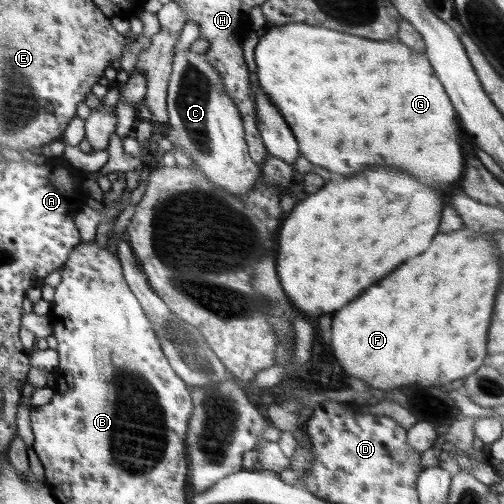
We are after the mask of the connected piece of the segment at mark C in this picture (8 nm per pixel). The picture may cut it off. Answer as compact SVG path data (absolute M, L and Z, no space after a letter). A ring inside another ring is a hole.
M189 48L175 53L167 84L170 130L165 136L175 146L182 148L215 186L236 196L246 196L262 170L250 157L240 111L225 93L220 80L205 53L192 53Z

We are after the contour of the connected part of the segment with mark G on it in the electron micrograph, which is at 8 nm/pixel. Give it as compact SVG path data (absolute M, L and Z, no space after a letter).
M292 23L268 27L265 35L259 38L254 49L254 60L257 66L259 88L267 94L272 104L283 115L284 122L288 126L292 126L291 131L300 144L299 150L302 152L302 156L306 160L310 160L312 164L318 164L318 166L322 166L330 172L338 172L342 176L352 176L352 174L362 172L364 168L370 168L370 166L394 166L394 168L410 172L422 184L442 184L438 188L448 188L450 184L454 184L462 176L462 170L465 169L464 154L460 148L458 120L456 120L456 112L450 104L450 98L446 96L440 80L436 78L436 74L434 74L432 66L426 62L426 58L412 52L408 46L404 46L401 42L368 40L368 38L360 38L360 36L350 36L346 32L338 32L336 29Z

